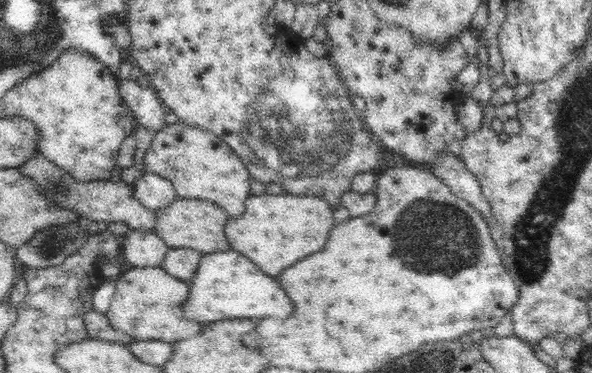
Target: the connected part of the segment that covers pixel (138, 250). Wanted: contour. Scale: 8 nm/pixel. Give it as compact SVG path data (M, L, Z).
M133 231L124 235L122 262L131 267L160 267L169 247L153 231Z

